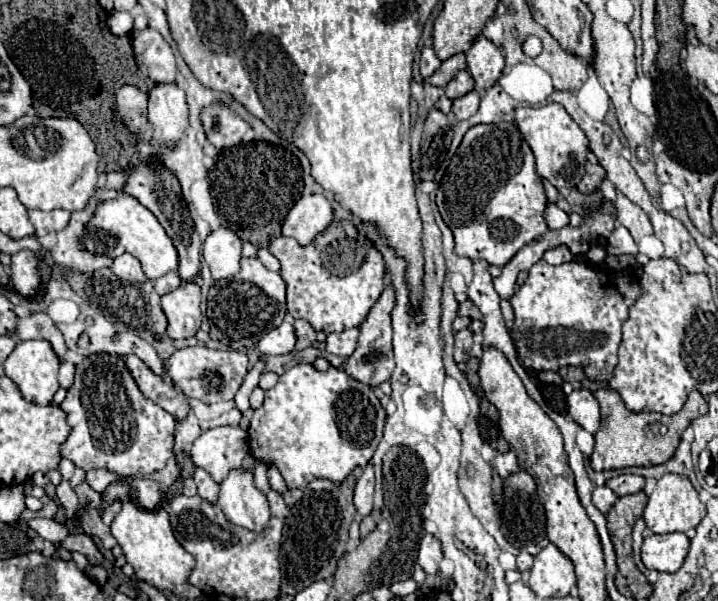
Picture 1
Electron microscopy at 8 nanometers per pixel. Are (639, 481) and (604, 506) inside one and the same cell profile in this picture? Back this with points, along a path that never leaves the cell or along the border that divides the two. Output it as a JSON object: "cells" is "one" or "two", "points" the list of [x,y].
{"cells":"two","points":[[605,486],[611,488],[611,490],[618,497]]}

